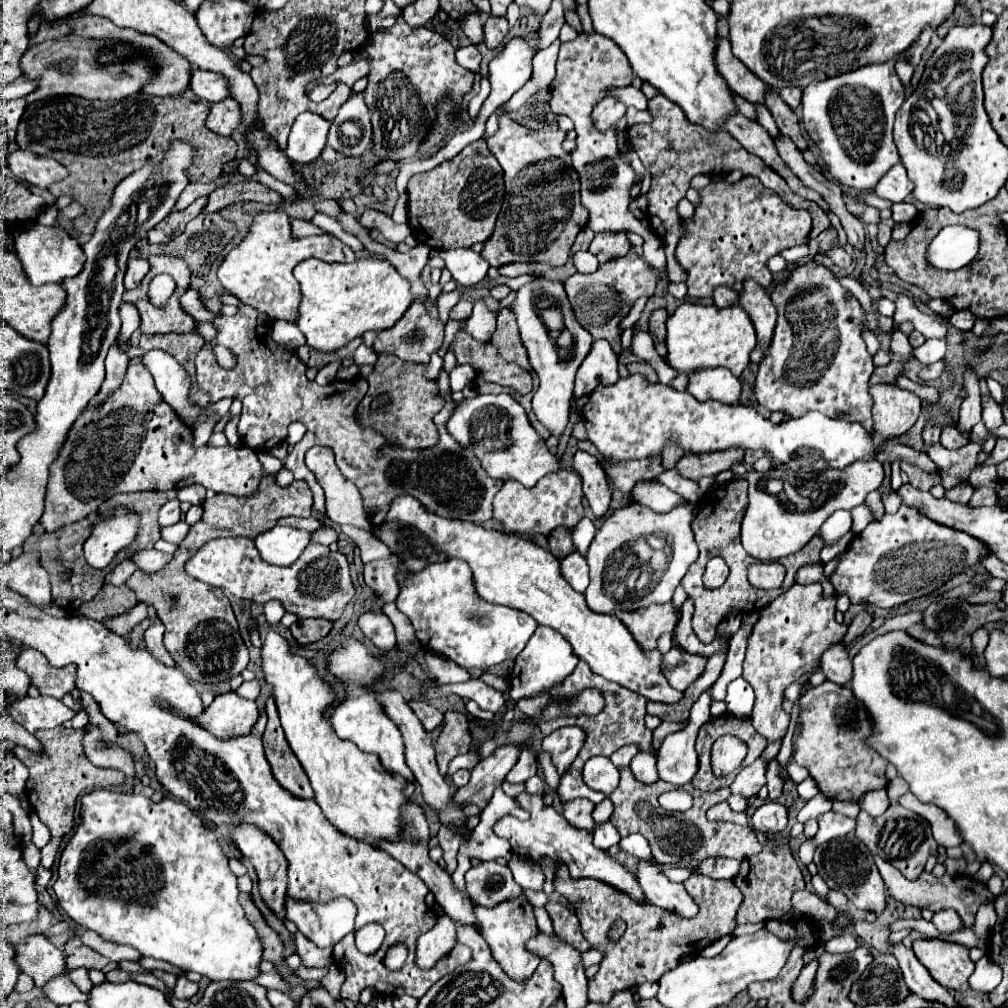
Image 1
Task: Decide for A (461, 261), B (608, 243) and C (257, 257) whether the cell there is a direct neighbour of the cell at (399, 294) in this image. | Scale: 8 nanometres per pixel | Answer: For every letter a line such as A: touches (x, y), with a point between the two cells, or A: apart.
A: apart
B: apart
C: touches (297, 279)

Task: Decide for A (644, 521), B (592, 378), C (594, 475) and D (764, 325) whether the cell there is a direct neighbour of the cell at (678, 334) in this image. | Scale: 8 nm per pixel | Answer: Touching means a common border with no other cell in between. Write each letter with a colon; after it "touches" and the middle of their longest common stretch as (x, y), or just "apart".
A: apart
B: apart
C: apart
D: touches (753, 328)

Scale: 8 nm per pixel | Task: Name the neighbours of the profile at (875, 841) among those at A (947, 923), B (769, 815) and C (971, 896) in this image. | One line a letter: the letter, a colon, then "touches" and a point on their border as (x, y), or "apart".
A: apart
B: apart
C: touches (897, 868)

